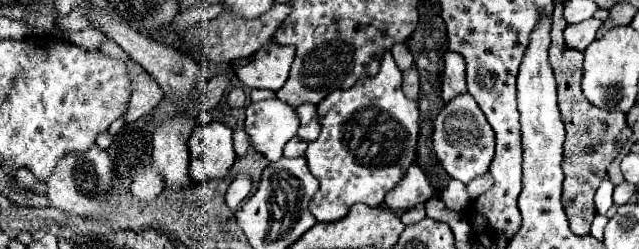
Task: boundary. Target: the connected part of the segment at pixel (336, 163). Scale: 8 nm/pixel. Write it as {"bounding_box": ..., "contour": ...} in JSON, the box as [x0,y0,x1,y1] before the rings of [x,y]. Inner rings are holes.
{"bounding_box":[305,49,419,223],"contour":[[[387,49],[381,57],[381,69],[377,75],[361,77],[351,89],[337,89],[329,93],[317,105],[321,133],[315,141],[309,141],[305,151],[307,167],[319,181],[319,191],[313,195],[309,203],[311,215],[319,223],[339,221],[351,205],[365,203],[369,207],[377,207],[383,203],[389,187],[397,185],[397,179],[407,171],[407,167],[415,161],[417,137],[419,137],[419,111],[417,103],[407,99],[401,91],[401,71],[395,65],[391,51]]]}

